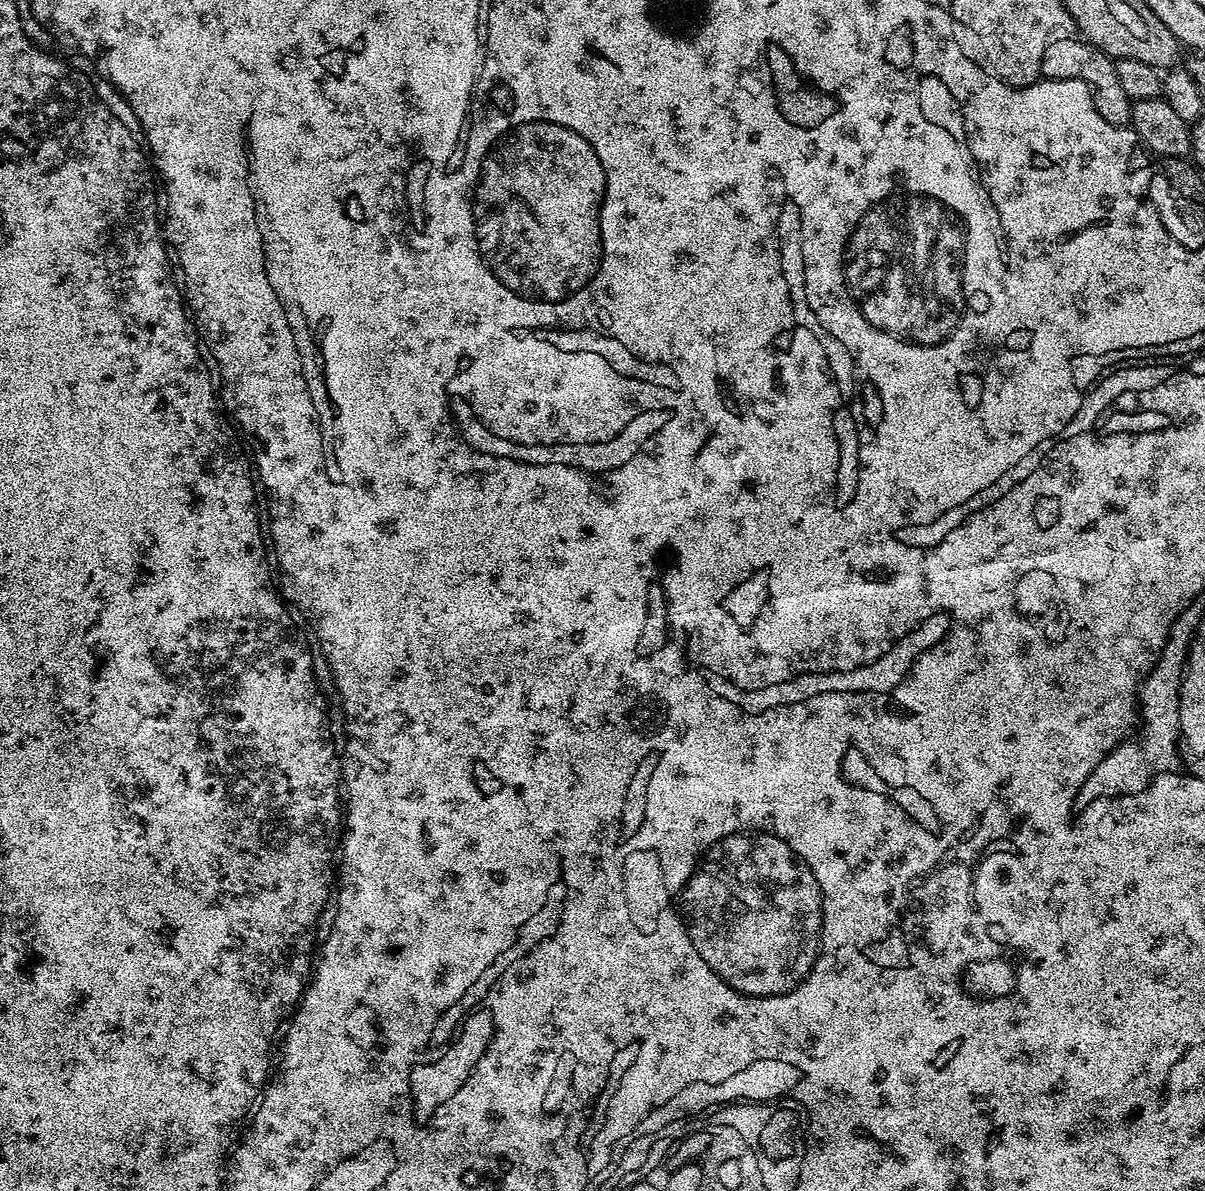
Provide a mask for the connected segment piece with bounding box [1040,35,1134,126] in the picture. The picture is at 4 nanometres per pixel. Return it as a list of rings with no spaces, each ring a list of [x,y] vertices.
[[[1075,35],[1054,41],[1046,50],[1046,54],[1042,54],[1040,74],[1045,80],[1086,82],[1092,90],[1094,106],[1098,110],[1098,114],[1102,114],[1102,118],[1106,118],[1106,122],[1124,126],[1131,121],[1134,101],[1126,94],[1126,90],[1122,90],[1122,85],[1118,82],[1113,57],[1108,56],[1095,44],[1090,44],[1087,40],[1077,38]]]

